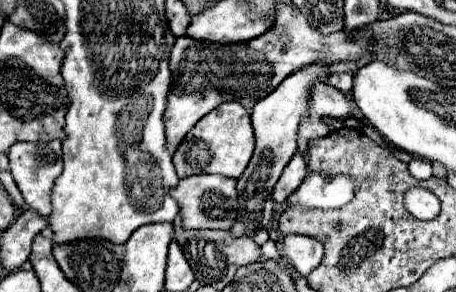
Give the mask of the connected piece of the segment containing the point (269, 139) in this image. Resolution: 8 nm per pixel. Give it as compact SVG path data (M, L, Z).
M317 60L291 76L287 76L275 92L271 92L267 98L259 100L253 106L251 122L255 130L255 152L251 156L249 166L245 168L243 176L237 180L237 192L239 192L239 216L231 228L233 236L253 236L255 230L265 228L267 222L273 216L275 202L271 200L271 192L275 182L279 180L285 164L291 160L291 156L297 152L297 130L303 118L307 118L309 108L309 94L317 82L325 82L329 78L329 60Z

